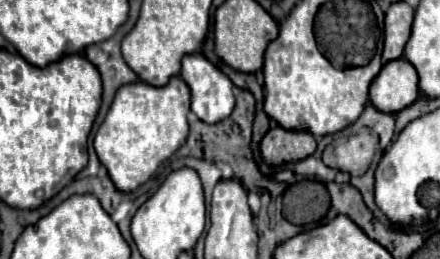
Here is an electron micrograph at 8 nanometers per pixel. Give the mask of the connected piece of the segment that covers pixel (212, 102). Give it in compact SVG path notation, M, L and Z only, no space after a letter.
M201 53L185 55L181 77L191 89L191 111L205 123L217 123L235 107L233 83Z

